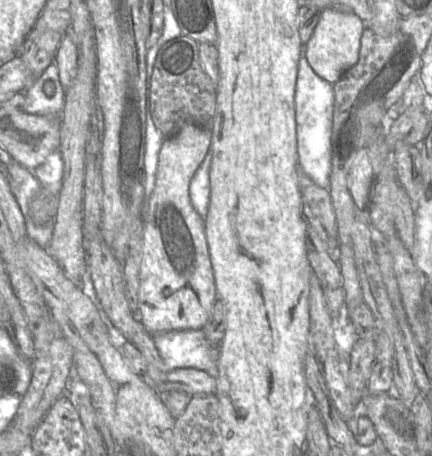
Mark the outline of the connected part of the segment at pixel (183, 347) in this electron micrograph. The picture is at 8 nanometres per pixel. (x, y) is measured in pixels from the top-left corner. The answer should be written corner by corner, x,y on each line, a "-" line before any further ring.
202,329
162,332
153,340
168,370
195,368
216,375
219,347
207,340

